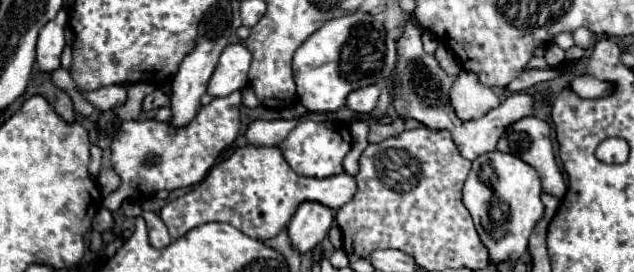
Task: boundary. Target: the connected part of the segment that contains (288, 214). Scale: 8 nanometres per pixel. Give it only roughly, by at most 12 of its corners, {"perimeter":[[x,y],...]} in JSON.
{"perimeter":[[245,145],[161,219],[173,241],[209,221],[267,241],[301,203],[341,209],[355,177],[301,177]]}

